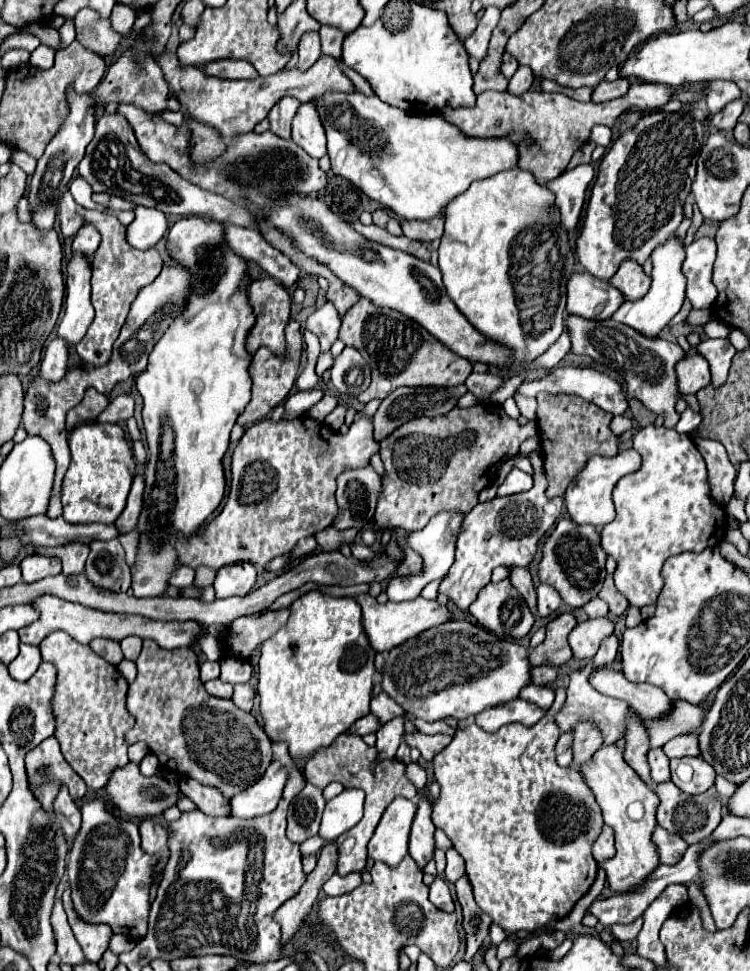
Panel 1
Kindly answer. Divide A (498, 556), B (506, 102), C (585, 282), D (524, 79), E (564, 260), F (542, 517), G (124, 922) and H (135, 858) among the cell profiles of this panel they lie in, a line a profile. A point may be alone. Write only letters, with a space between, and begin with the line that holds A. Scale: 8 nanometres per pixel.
A F
B
C
D
E
G H

